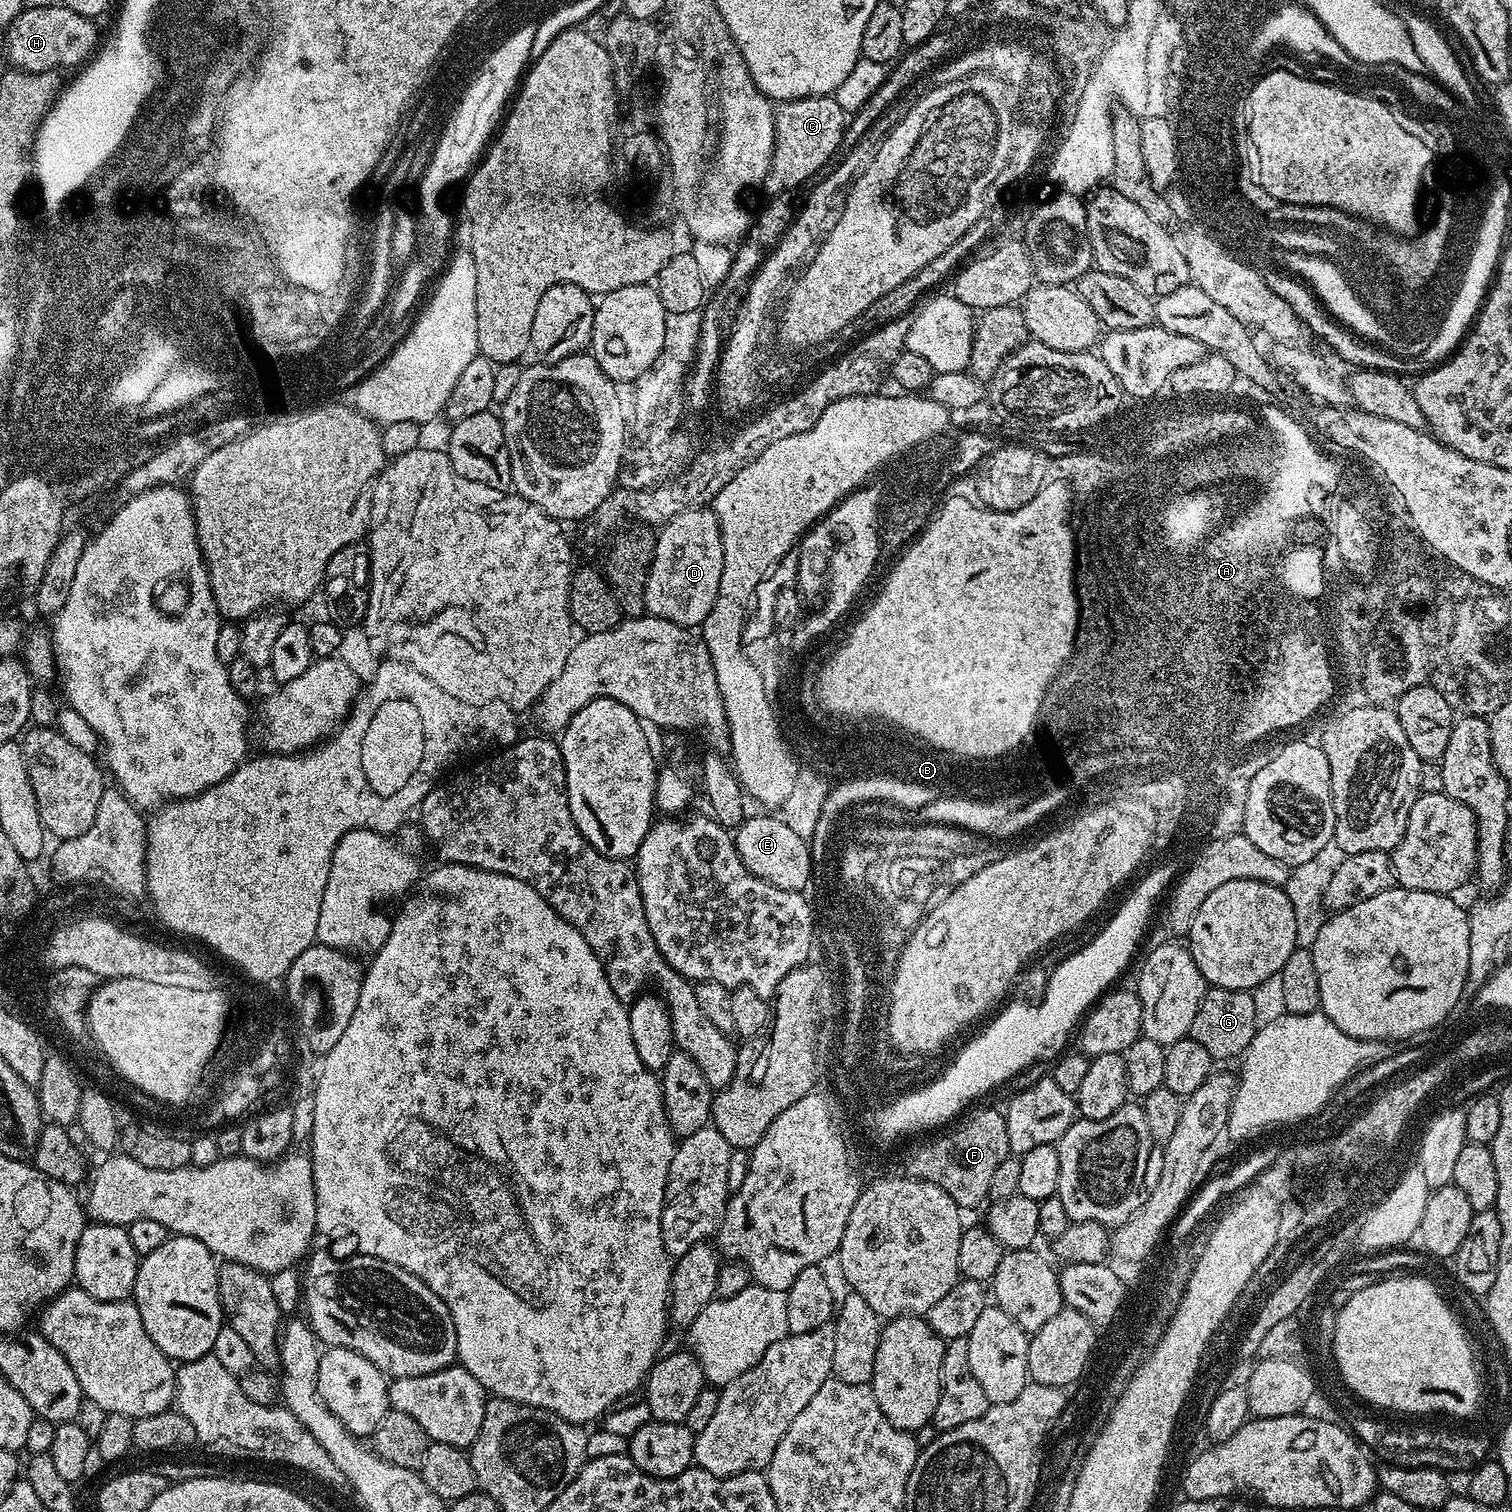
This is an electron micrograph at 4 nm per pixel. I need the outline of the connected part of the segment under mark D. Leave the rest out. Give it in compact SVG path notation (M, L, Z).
M708 506L686 510L685 513L675 514L665 524L659 525L652 565L644 582L643 607L649 616L657 616L663 620L681 624L685 630L699 629L716 604L721 579L722 534L715 511Z

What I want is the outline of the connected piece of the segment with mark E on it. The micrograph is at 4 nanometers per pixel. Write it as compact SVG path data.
M749 815L739 828L735 829L734 839L742 862L755 876L782 890L804 892L804 880L809 877L811 866L809 841L797 829L788 826L779 815Z

